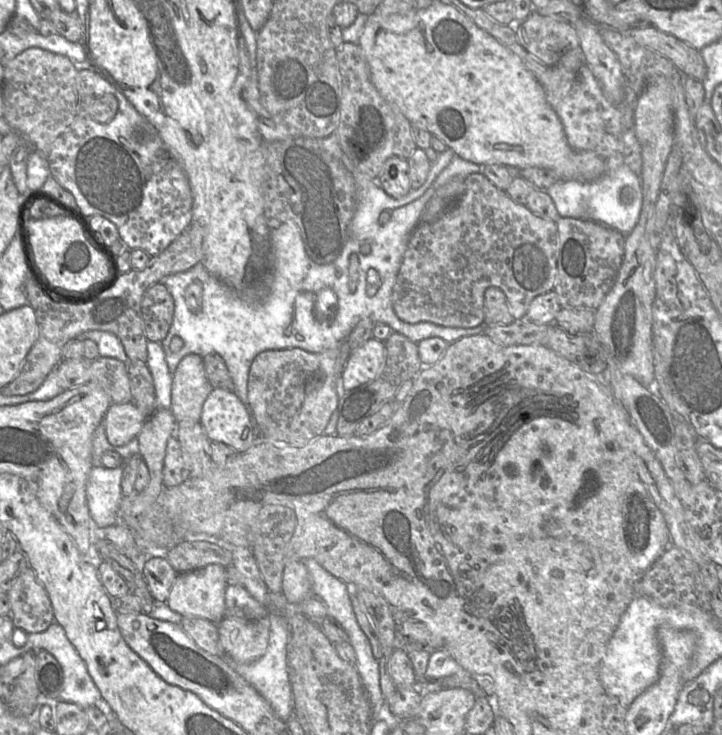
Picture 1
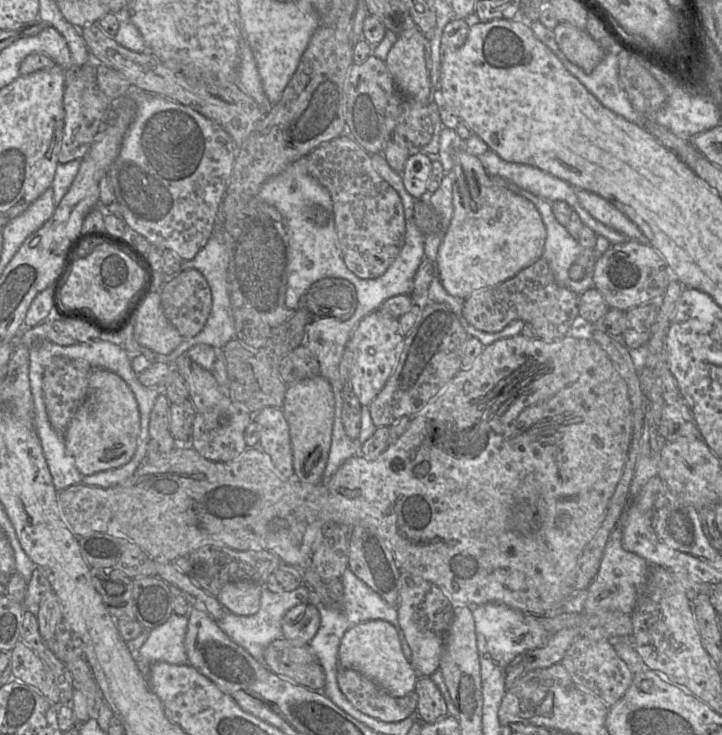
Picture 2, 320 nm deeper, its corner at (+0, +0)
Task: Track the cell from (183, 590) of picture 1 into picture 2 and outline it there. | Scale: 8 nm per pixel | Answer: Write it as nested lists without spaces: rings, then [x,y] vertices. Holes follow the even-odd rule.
[[[252,581],[225,584],[216,598],[226,611],[240,616],[255,614],[260,608],[262,586]]]

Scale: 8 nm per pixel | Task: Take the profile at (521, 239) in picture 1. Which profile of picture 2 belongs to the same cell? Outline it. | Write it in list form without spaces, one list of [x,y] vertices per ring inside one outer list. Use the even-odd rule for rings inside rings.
[[[543,257],[521,270],[514,277],[472,293],[465,299],[461,312],[461,318],[464,322],[489,333],[499,332],[510,322],[520,319],[525,322],[525,325],[530,325],[533,328],[536,338],[544,340],[557,340],[566,337],[573,323],[579,317],[579,296],[556,282]]]

